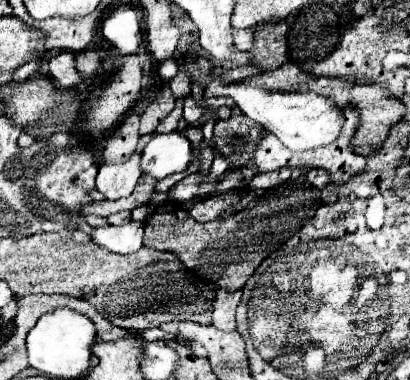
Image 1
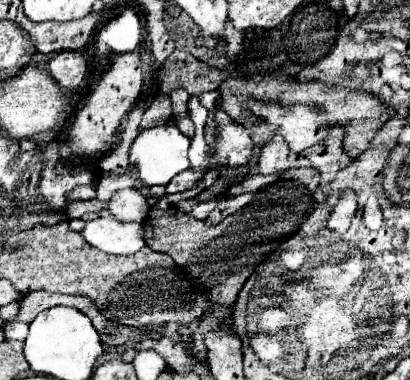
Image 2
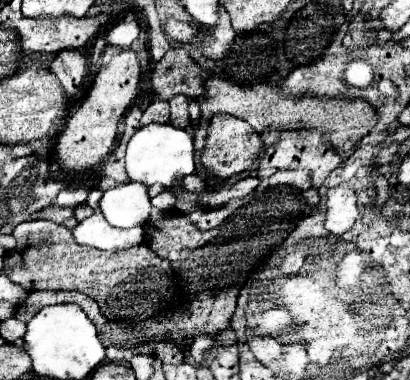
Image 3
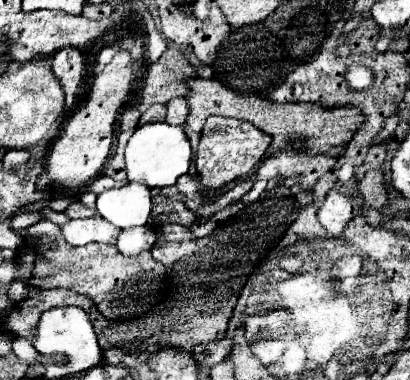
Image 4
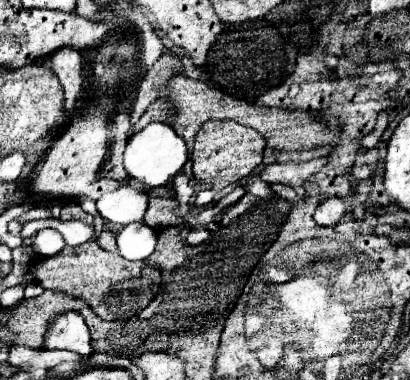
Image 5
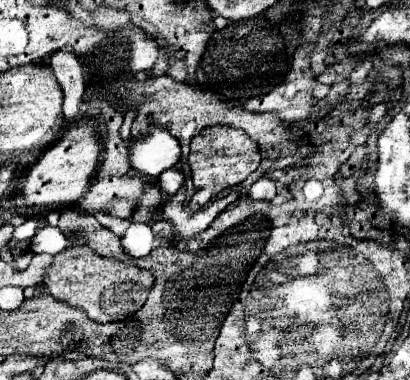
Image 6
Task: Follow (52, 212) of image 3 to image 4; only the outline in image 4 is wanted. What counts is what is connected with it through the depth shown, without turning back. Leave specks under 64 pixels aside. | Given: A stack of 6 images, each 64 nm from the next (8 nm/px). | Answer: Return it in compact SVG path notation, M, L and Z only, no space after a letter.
M30 212L30 214L18 214L12 222L10 222L10 228L12 228L12 232L22 232L24 228L28 228L28 226L32 226L32 224L36 224L40 220L40 214L38 212Z

